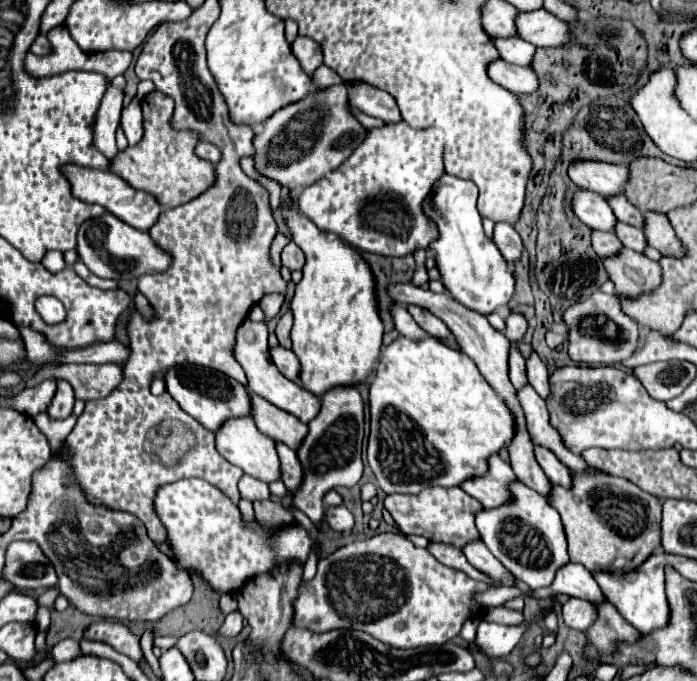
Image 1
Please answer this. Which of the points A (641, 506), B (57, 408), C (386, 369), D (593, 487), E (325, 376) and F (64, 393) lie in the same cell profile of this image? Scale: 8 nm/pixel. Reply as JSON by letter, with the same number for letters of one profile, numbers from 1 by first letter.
{"A":1,"B":2,"C":3,"D":1,"E":4,"F":2}

